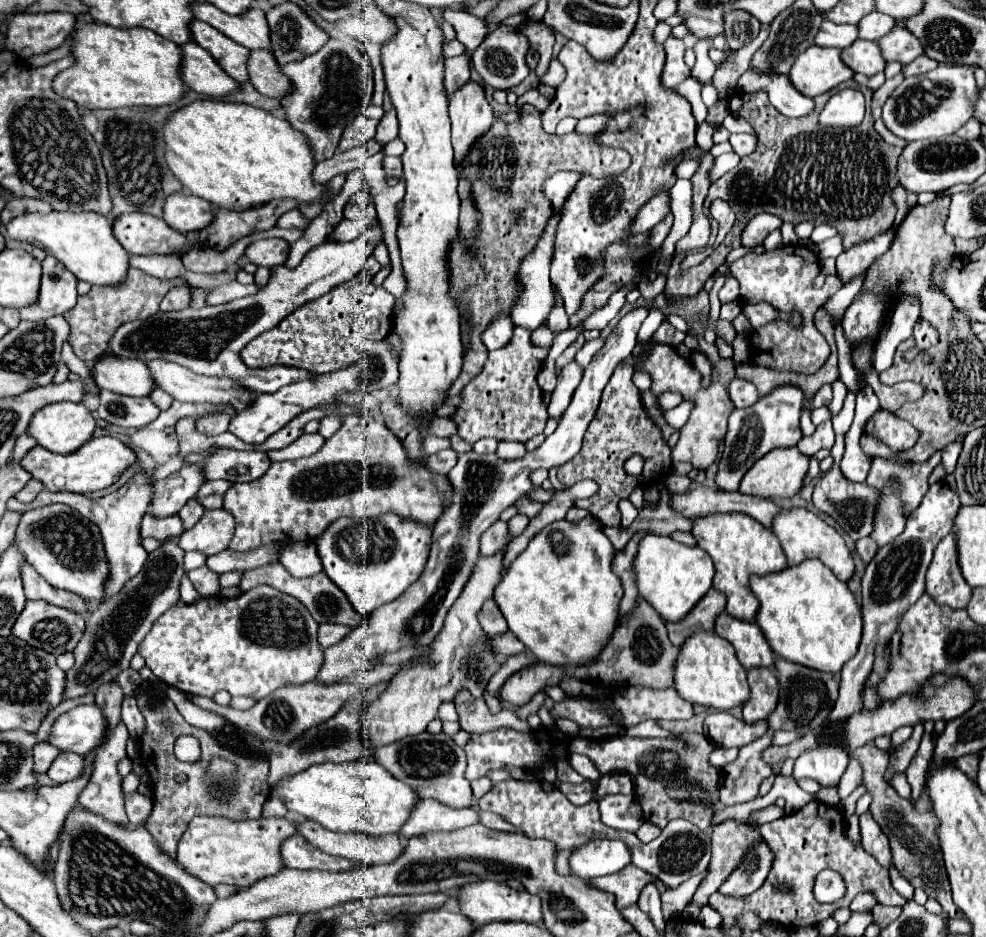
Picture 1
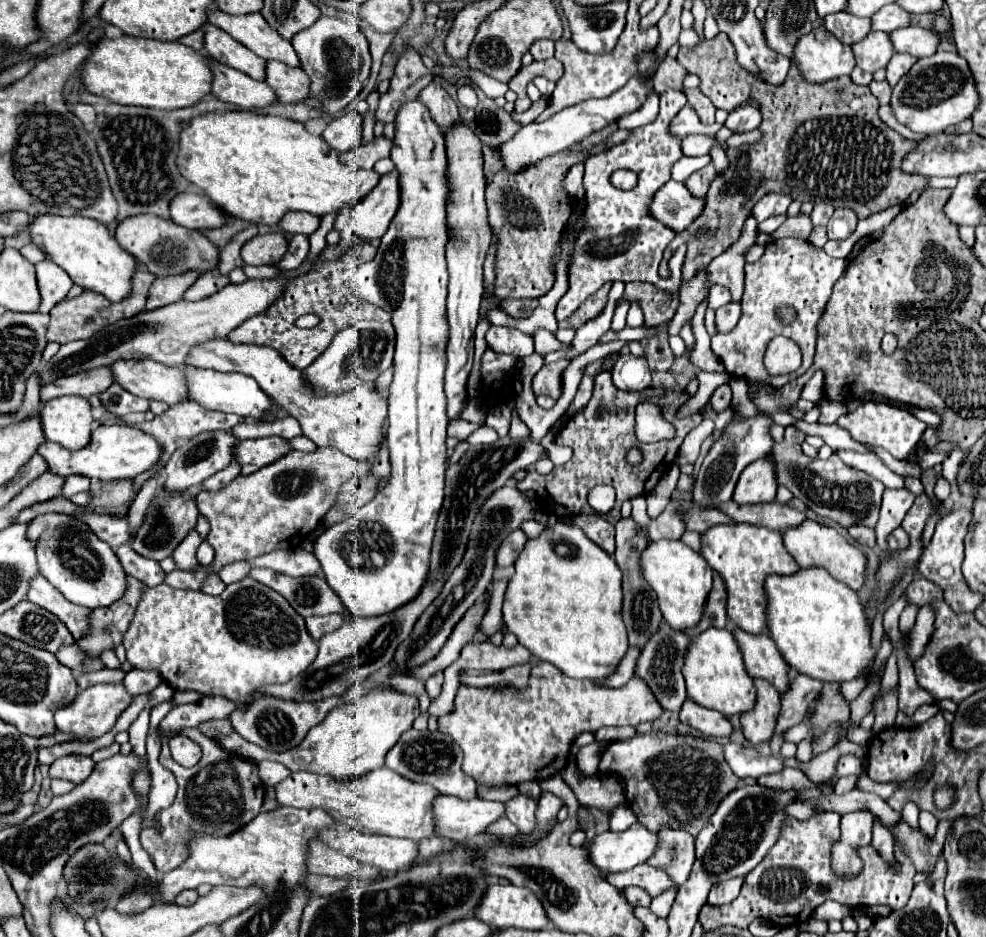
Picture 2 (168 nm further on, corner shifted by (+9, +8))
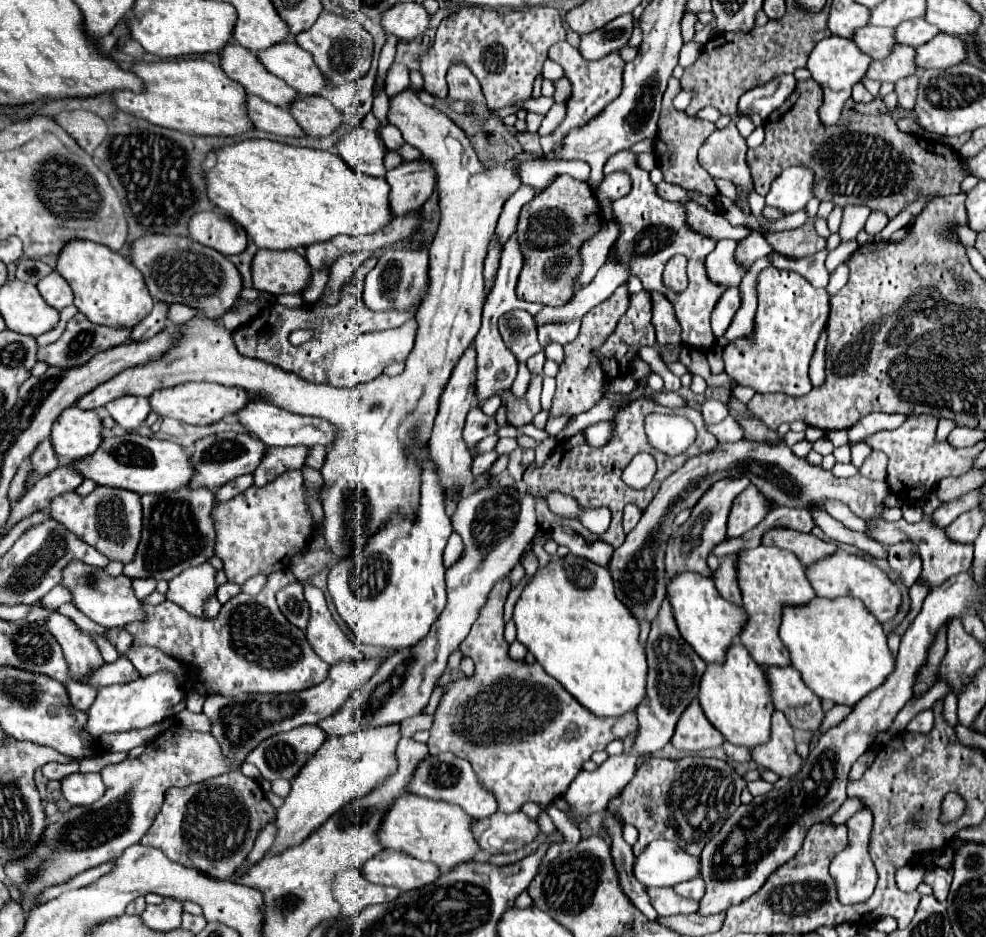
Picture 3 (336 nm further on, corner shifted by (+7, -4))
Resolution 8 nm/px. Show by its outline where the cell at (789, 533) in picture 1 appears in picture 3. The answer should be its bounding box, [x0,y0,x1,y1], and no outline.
[806,548,900,622]

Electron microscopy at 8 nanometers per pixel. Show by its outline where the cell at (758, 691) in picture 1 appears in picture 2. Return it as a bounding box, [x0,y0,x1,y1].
[740,680,780,744]

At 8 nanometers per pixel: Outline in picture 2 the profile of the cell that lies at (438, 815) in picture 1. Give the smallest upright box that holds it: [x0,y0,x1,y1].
[436,796,504,842]

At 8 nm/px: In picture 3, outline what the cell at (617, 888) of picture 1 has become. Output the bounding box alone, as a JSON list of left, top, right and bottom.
[648,888,698,916]

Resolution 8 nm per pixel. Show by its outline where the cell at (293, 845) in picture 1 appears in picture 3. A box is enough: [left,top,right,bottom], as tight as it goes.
[332,870,400,914]

